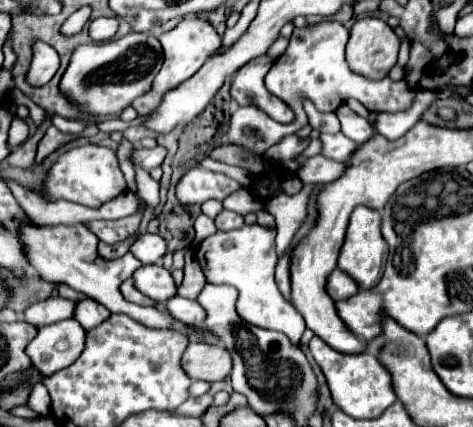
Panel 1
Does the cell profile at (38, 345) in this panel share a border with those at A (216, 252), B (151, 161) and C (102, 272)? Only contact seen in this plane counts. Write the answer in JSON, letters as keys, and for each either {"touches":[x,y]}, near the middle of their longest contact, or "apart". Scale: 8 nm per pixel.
{"A":"apart","B":"apart","C":"apart"}

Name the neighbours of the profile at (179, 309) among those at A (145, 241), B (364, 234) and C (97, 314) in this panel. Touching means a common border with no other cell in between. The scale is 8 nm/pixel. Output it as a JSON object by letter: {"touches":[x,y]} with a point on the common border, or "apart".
{"A":"apart","B":"apart","C":"apart"}

